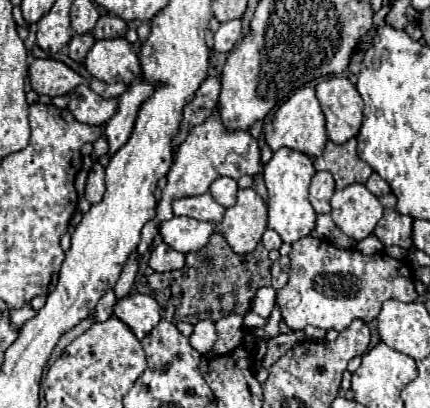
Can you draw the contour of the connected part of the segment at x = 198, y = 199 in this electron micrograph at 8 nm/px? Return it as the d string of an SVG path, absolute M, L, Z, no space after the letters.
M201 194L201 196L191 196L191 198L179 198L173 202L173 214L175 216L189 216L195 220L207 220L207 222L215 222L219 224L223 220L225 208L219 206L213 196Z

